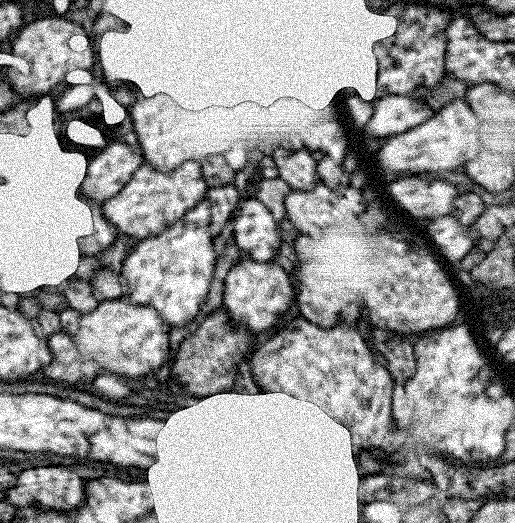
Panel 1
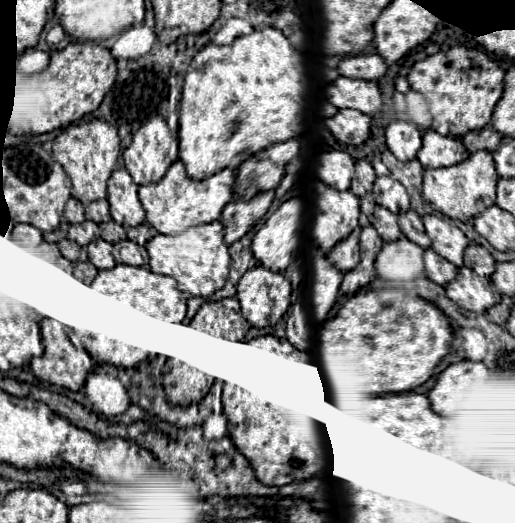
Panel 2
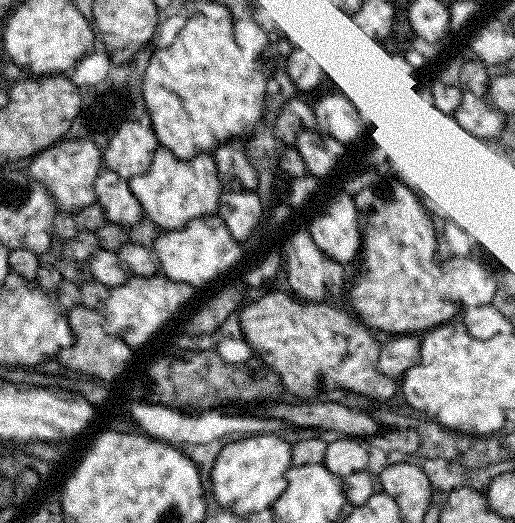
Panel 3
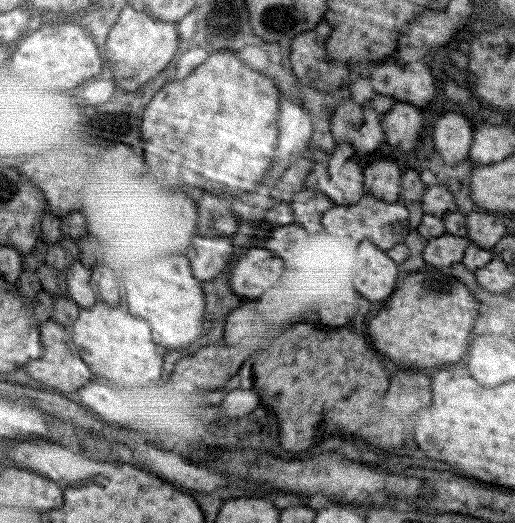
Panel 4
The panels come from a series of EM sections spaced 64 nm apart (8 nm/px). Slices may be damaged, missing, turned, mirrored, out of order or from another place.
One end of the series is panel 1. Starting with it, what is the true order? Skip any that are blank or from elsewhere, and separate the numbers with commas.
1, 2, 3, 4

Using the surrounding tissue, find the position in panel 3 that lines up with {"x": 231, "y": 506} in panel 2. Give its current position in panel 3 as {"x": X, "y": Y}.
{"x": 265, "y": 412}

